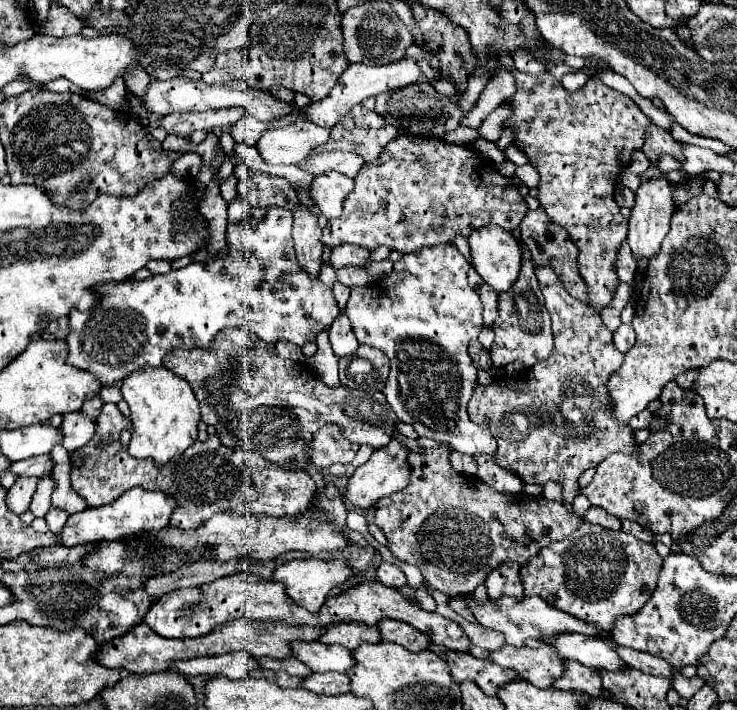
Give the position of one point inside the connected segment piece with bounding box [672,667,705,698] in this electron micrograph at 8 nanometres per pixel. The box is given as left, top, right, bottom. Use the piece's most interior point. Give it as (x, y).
(685, 687)

